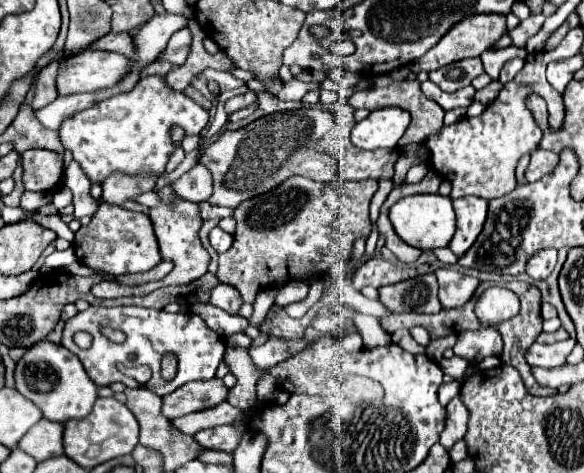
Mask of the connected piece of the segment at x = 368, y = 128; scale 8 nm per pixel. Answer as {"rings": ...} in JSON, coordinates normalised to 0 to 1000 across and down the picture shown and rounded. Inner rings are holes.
{"rings":[[[685,226],[637,230],[627,252],[606,264],[603,302],[616,315],[678,311],[702,264],[702,239]]]}

